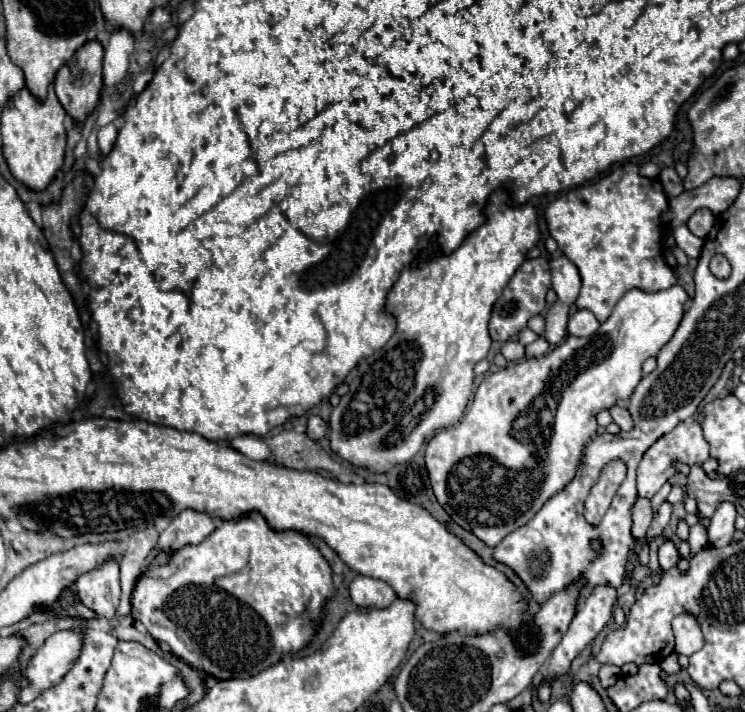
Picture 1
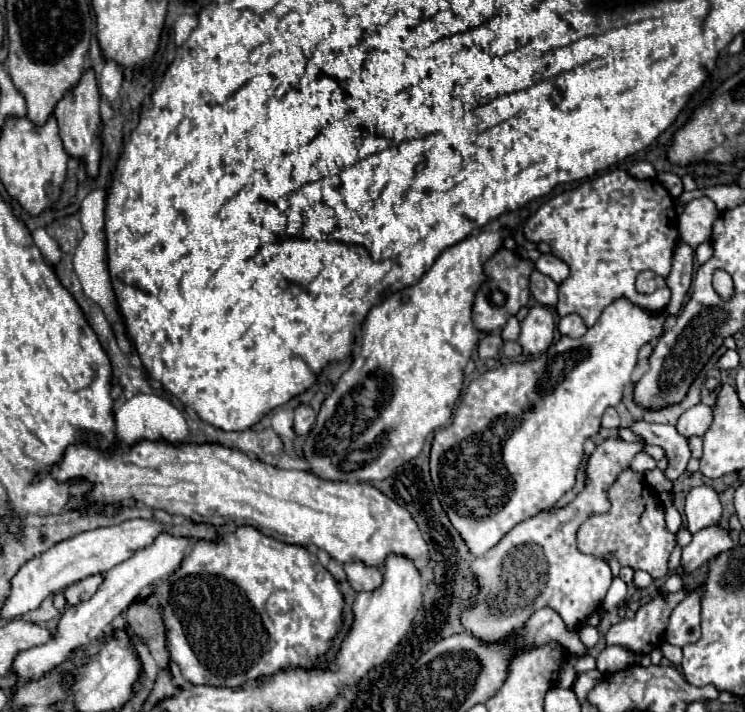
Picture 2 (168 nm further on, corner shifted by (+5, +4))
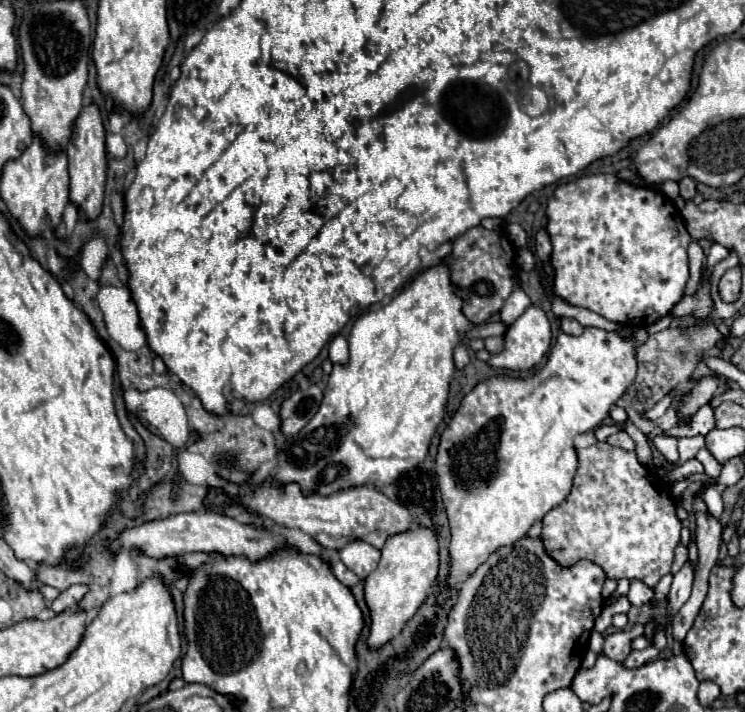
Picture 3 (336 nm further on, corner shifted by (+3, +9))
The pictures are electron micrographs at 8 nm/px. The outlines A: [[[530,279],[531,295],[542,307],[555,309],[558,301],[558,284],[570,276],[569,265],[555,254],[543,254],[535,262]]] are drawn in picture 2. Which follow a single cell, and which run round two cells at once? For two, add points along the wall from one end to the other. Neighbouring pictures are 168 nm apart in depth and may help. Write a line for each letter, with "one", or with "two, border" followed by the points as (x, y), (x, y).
A: two, border (536, 270), (548, 275), (557, 284)

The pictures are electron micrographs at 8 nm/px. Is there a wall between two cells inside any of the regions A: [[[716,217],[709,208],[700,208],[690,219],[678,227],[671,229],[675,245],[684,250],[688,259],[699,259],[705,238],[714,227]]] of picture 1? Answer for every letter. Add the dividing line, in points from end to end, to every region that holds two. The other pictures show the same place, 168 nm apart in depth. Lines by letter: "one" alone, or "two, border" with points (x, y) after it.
A: two, border (685, 223), (695, 235), (704, 239)

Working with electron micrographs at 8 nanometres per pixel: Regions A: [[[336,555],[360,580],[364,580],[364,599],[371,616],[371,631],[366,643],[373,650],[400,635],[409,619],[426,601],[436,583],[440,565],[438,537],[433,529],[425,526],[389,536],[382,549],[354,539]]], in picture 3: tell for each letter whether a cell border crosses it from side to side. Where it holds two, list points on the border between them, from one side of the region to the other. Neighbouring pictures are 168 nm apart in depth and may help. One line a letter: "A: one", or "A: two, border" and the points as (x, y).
A: two, border (380, 549), (380, 558), (375, 568), (364, 580)

